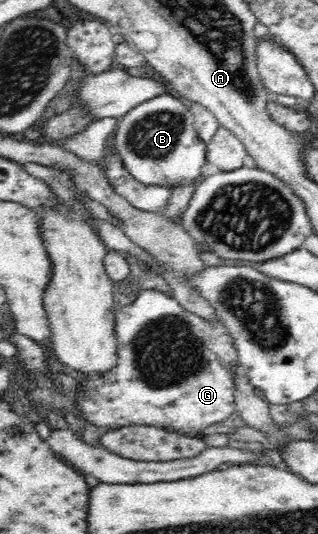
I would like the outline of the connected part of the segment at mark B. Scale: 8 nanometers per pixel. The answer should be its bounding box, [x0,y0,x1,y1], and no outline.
[115,94,206,187]

